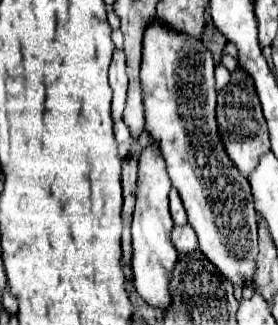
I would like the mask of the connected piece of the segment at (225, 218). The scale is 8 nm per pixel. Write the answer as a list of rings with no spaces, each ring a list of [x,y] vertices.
[[[152,22],[152,26],[148,26],[148,30],[144,32],[144,50],[142,50],[142,66],[140,66],[140,84],[142,84],[142,94],[144,94],[144,118],[146,118],[146,130],[148,134],[154,138],[154,142],[158,144],[162,158],[166,162],[166,170],[170,176],[172,186],[178,190],[186,214],[188,214],[188,224],[196,230],[196,236],[200,240],[200,250],[202,254],[234,284],[234,286],[244,286],[246,280],[252,278],[254,268],[256,268],[256,256],[258,256],[258,232],[256,232],[256,210],[254,210],[254,200],[252,200],[252,192],[248,186],[248,180],[236,170],[236,166],[232,166],[232,160],[228,158],[224,144],[220,142],[220,130],[216,126],[216,88],[214,88],[214,60],[210,50],[204,46],[204,42],[200,38],[188,38],[188,34],[172,34],[172,30],[164,30],[164,26],[160,26],[160,22]]]

